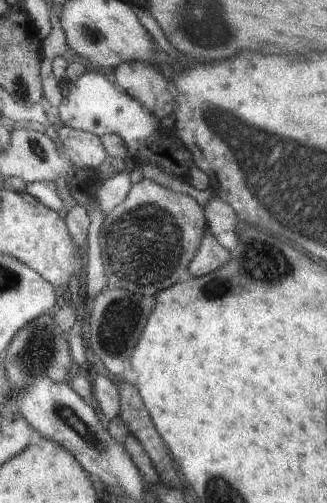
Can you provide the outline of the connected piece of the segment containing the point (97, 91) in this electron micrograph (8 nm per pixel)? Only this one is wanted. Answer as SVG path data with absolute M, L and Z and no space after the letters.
M83 70L75 81L60 80L62 98L58 116L67 127L86 131L96 136L119 136L128 150L128 156L142 160L154 140L160 140L162 124L135 98L112 84L104 75L96 71Z

